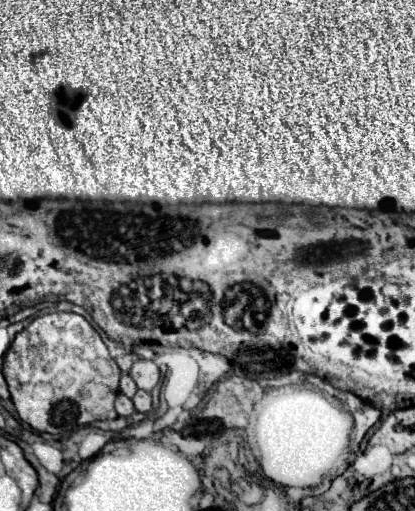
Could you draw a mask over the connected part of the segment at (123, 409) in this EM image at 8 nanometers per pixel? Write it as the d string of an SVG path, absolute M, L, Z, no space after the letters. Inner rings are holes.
M119 394L119 396L117 396L117 402L115 402L115 412L117 412L119 416L123 416L123 418L129 418L129 416L135 412L133 402L131 402L125 394Z

